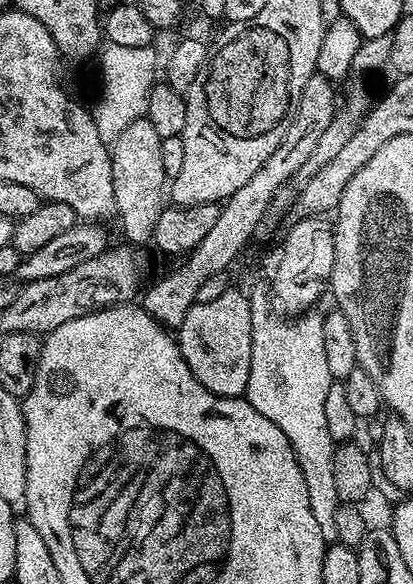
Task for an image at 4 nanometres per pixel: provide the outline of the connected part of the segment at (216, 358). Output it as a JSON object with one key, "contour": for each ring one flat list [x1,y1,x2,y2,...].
{"contour":[[226,289,223,295,209,303,195,302,176,337,189,369,206,390,218,397,243,396,253,365,250,300,244,291,236,289]]}

